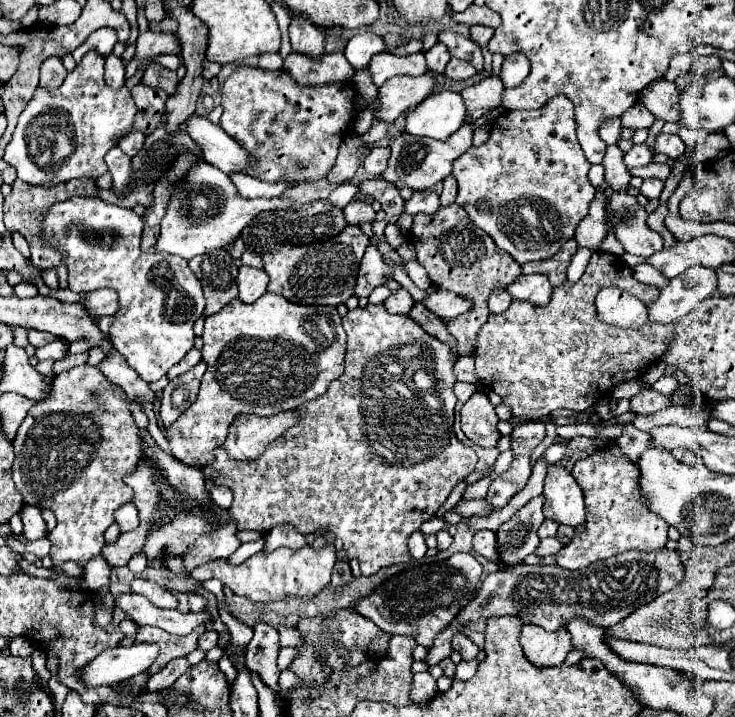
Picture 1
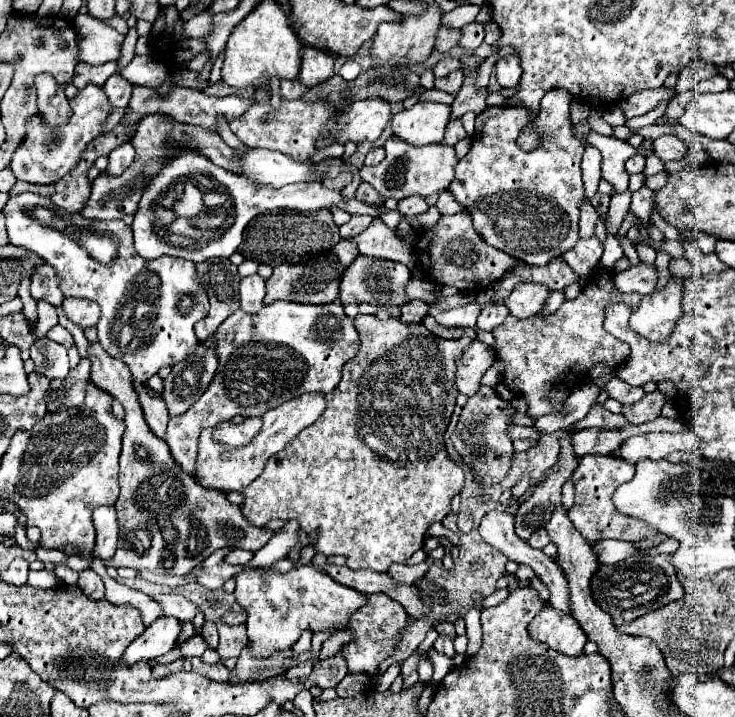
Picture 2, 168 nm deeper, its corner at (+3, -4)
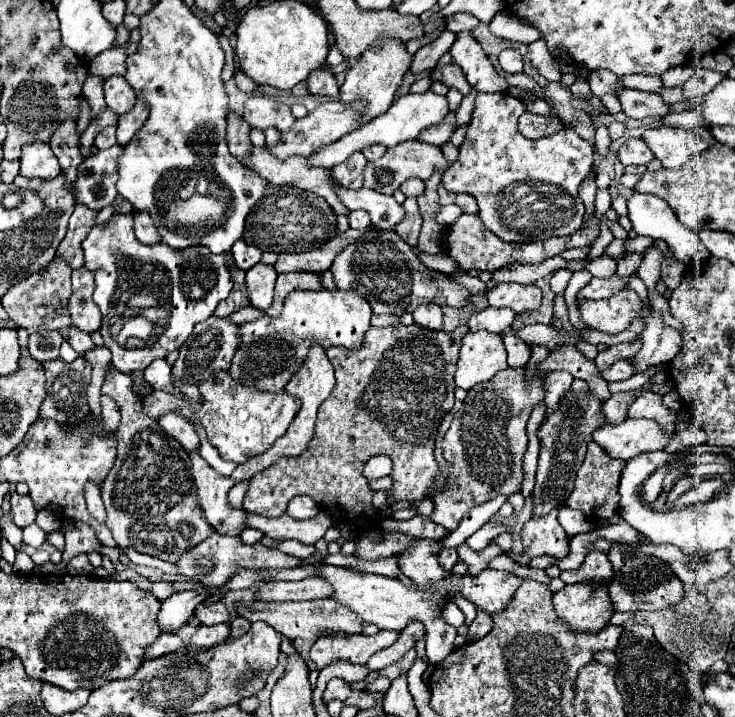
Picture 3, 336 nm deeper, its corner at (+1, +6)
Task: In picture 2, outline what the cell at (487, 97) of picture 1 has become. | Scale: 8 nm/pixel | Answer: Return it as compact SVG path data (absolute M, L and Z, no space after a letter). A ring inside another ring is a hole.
M456 118L456 120L452 120L452 122L448 124L448 128L446 128L446 136L444 136L442 142L448 144L448 146L454 146L456 140L462 140L462 138L466 138L466 132L464 132L462 120Z

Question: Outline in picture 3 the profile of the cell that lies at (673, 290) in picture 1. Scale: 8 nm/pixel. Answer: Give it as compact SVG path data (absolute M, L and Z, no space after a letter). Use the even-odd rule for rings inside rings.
M652 312L652 316L646 318L646 328L644 328L644 332L640 336L642 336L644 346L634 356L636 374L650 368L650 366L670 362L678 354L678 350L682 346L680 332L666 326L658 312Z

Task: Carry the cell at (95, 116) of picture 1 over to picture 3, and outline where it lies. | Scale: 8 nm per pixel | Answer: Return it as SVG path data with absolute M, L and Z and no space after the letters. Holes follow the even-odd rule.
M34 142L34 144L26 144L26 148L22 148L22 158L20 158L20 174L22 176L52 180L60 172L62 170L58 166L58 160L52 154L48 144Z

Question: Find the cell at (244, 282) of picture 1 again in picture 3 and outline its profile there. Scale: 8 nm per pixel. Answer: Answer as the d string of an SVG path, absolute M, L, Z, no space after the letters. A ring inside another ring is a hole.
M256 264L246 272L246 288L252 300L252 306L266 310L274 298L274 284L276 284L276 270L270 264Z

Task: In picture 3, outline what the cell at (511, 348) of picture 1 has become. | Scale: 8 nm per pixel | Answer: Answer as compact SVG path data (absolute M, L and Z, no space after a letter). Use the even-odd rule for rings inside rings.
M624 288L608 300L584 300L580 304L582 320L592 330L608 334L624 332L642 310L642 300L632 288Z

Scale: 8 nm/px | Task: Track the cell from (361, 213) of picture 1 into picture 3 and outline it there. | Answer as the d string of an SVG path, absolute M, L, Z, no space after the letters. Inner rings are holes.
M354 210L354 212L350 212L348 222L350 222L350 228L356 228L356 230L366 230L366 228L372 226L372 224L370 224L370 218L366 216L364 210Z

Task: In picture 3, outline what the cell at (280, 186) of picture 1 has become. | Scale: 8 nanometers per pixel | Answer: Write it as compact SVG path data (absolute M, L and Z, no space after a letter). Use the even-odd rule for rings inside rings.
M408 140L408 142L402 142L398 146L388 148L386 154L382 158L378 158L376 162L366 164L366 168L364 168L364 186L370 188L370 190L392 196L404 180L408 180L412 176L428 180L432 176L432 172L442 168L442 166L446 166L446 158L444 158L444 154L438 146L424 144L424 142L418 142L418 140Z

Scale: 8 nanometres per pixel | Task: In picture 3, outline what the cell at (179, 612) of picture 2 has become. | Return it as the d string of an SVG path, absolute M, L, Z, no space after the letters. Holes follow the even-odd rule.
M216 602L216 604L212 604L212 606L198 606L196 608L196 616L198 616L198 620L200 620L200 624L204 624L204 626L214 626L214 624L224 624L224 622L228 622L228 618L230 618L230 612L228 612L228 608L222 604L222 602Z

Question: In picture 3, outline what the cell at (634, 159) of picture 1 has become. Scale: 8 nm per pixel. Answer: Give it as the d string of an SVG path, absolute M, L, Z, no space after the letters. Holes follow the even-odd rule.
M630 138L618 152L620 162L624 166L636 166L636 164L648 164L654 154L650 150L650 146L642 140L642 138Z

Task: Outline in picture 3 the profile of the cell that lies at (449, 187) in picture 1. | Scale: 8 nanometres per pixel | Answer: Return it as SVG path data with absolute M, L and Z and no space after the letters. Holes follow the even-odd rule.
M458 194L458 196L456 196L456 204L458 204L464 212L468 212L468 214L476 214L476 212L478 212L478 204L476 204L474 196L470 196L470 194Z

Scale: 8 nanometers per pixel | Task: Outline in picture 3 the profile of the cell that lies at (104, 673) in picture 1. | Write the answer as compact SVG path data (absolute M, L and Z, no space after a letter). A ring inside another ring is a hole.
M200 586L196 590L176 592L174 596L166 598L162 602L162 608L160 608L160 614L158 614L158 624L160 624L162 632L180 630L192 618L192 610L202 600L206 600L206 596L210 592L212 592L212 586Z

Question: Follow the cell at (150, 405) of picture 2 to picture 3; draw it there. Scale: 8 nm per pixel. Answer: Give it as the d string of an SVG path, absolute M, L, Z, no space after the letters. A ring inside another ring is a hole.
M178 412L164 414L158 420L158 424L168 436L178 440L186 452L194 452L200 448L200 438L198 438L196 430L184 420L184 416L178 416Z

